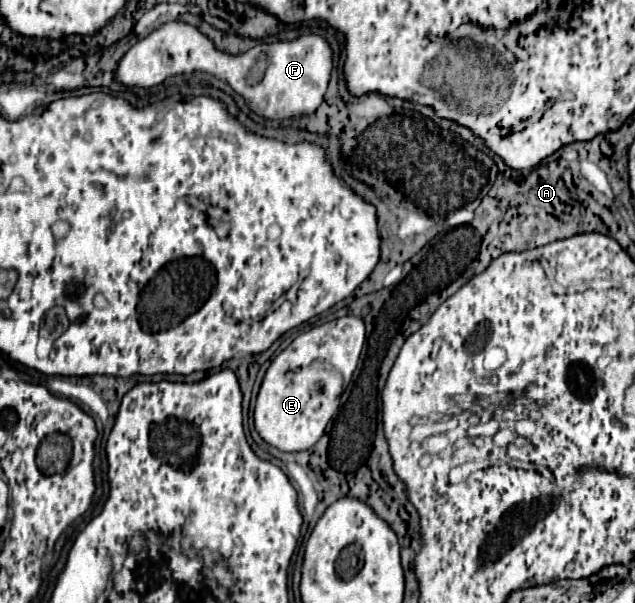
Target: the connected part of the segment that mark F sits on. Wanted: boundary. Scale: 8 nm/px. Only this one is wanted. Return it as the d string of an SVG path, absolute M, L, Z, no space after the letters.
M170 21L130 47L120 61L116 79L128 87L152 87L176 73L206 71L228 81L258 115L266 119L284 119L292 115L308 115L318 109L332 75L332 59L334 51L330 43L316 33L300 35L294 41L262 41L244 53L232 55L216 49L214 41L196 25Z

